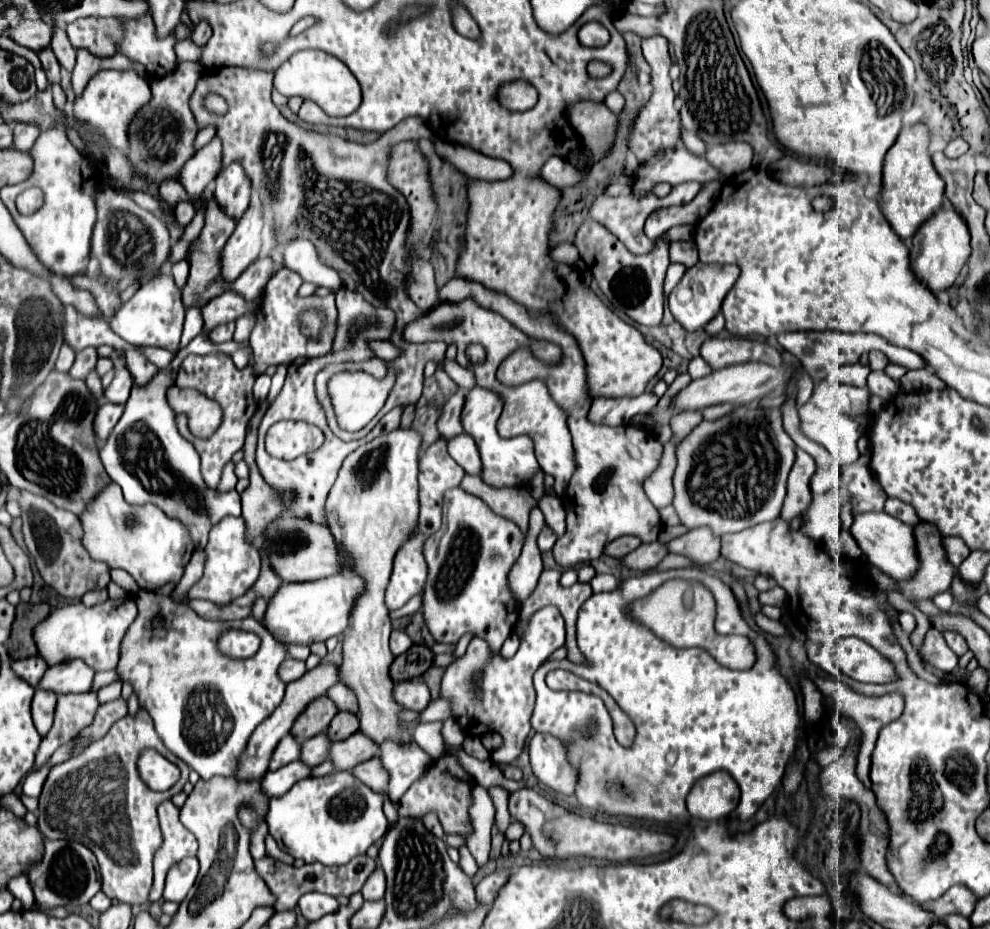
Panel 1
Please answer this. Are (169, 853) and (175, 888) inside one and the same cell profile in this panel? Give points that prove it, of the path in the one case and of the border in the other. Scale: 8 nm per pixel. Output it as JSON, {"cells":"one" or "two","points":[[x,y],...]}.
{"cells":"two","points":[[164,886],[166,876],[170,868],[174,867],[174,864],[187,857],[197,857]]}

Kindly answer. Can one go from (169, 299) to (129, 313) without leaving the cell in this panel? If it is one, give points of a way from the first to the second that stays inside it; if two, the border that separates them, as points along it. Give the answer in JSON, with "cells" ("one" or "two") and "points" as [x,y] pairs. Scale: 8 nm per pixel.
{"cells":"one","points":[[164,311]]}

